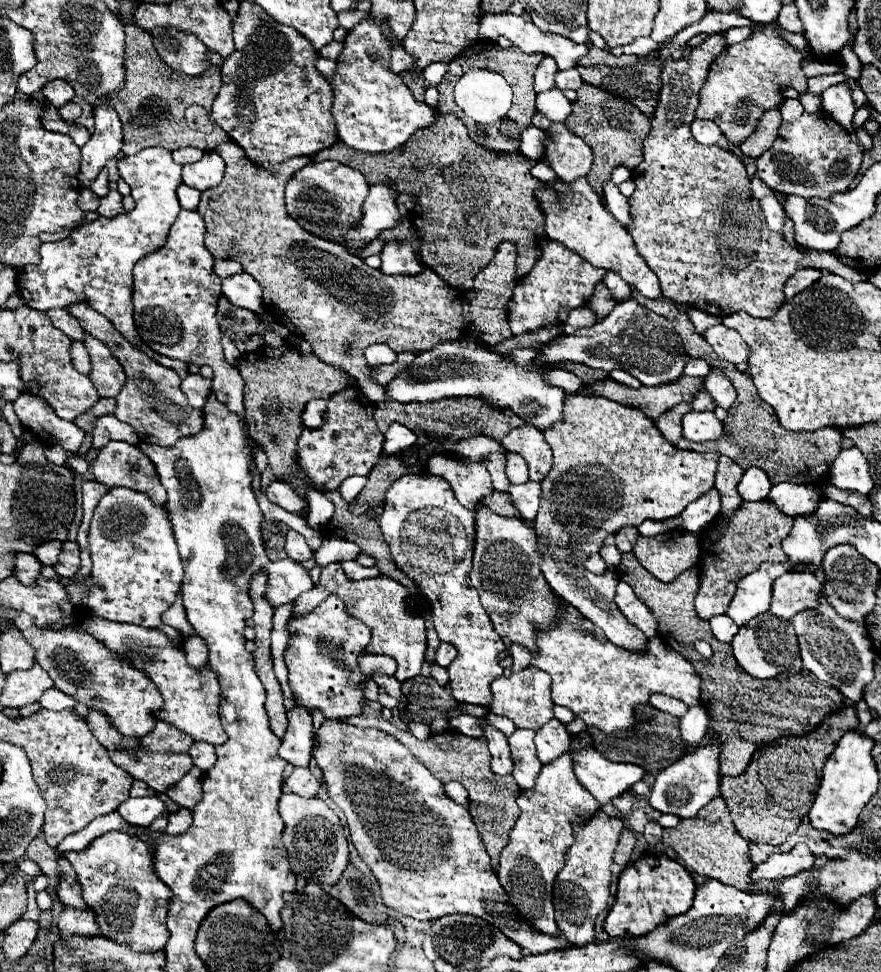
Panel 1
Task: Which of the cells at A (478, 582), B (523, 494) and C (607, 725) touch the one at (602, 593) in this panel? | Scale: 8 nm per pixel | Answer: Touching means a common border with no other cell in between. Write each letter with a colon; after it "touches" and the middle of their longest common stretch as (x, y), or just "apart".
A: touches (540, 566)
B: touches (539, 503)
C: touches (604, 632)

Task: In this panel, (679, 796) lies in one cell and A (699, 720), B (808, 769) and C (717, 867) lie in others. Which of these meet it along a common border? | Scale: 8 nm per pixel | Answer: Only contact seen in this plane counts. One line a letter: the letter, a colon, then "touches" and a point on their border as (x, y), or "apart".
A: touches (698, 743)
B: touches (720, 787)
C: touches (700, 808)

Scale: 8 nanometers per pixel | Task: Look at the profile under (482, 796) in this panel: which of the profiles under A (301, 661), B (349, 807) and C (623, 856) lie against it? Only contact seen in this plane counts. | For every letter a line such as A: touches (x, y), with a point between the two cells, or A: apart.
A: touches (359, 711)
B: touches (400, 743)
C: apart

